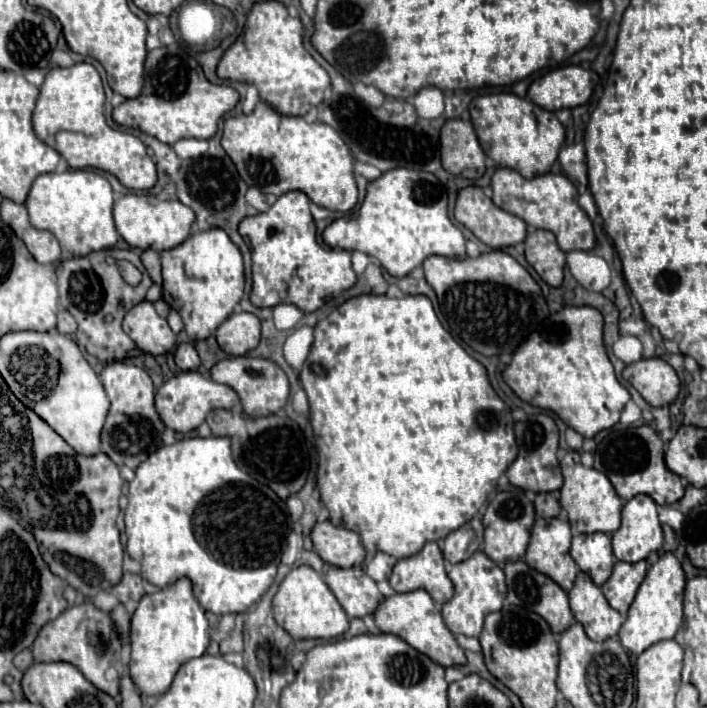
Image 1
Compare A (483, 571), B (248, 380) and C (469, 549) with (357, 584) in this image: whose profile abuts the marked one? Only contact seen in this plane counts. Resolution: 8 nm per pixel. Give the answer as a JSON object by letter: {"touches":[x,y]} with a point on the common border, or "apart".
{"A":"apart","B":"apart","C":"apart"}

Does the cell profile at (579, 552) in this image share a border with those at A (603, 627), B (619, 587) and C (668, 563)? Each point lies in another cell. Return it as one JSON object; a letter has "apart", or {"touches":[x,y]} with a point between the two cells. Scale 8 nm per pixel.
{"A":{"touches":[590,578]},"B":{"touches":[610,574]},"C":"apart"}

